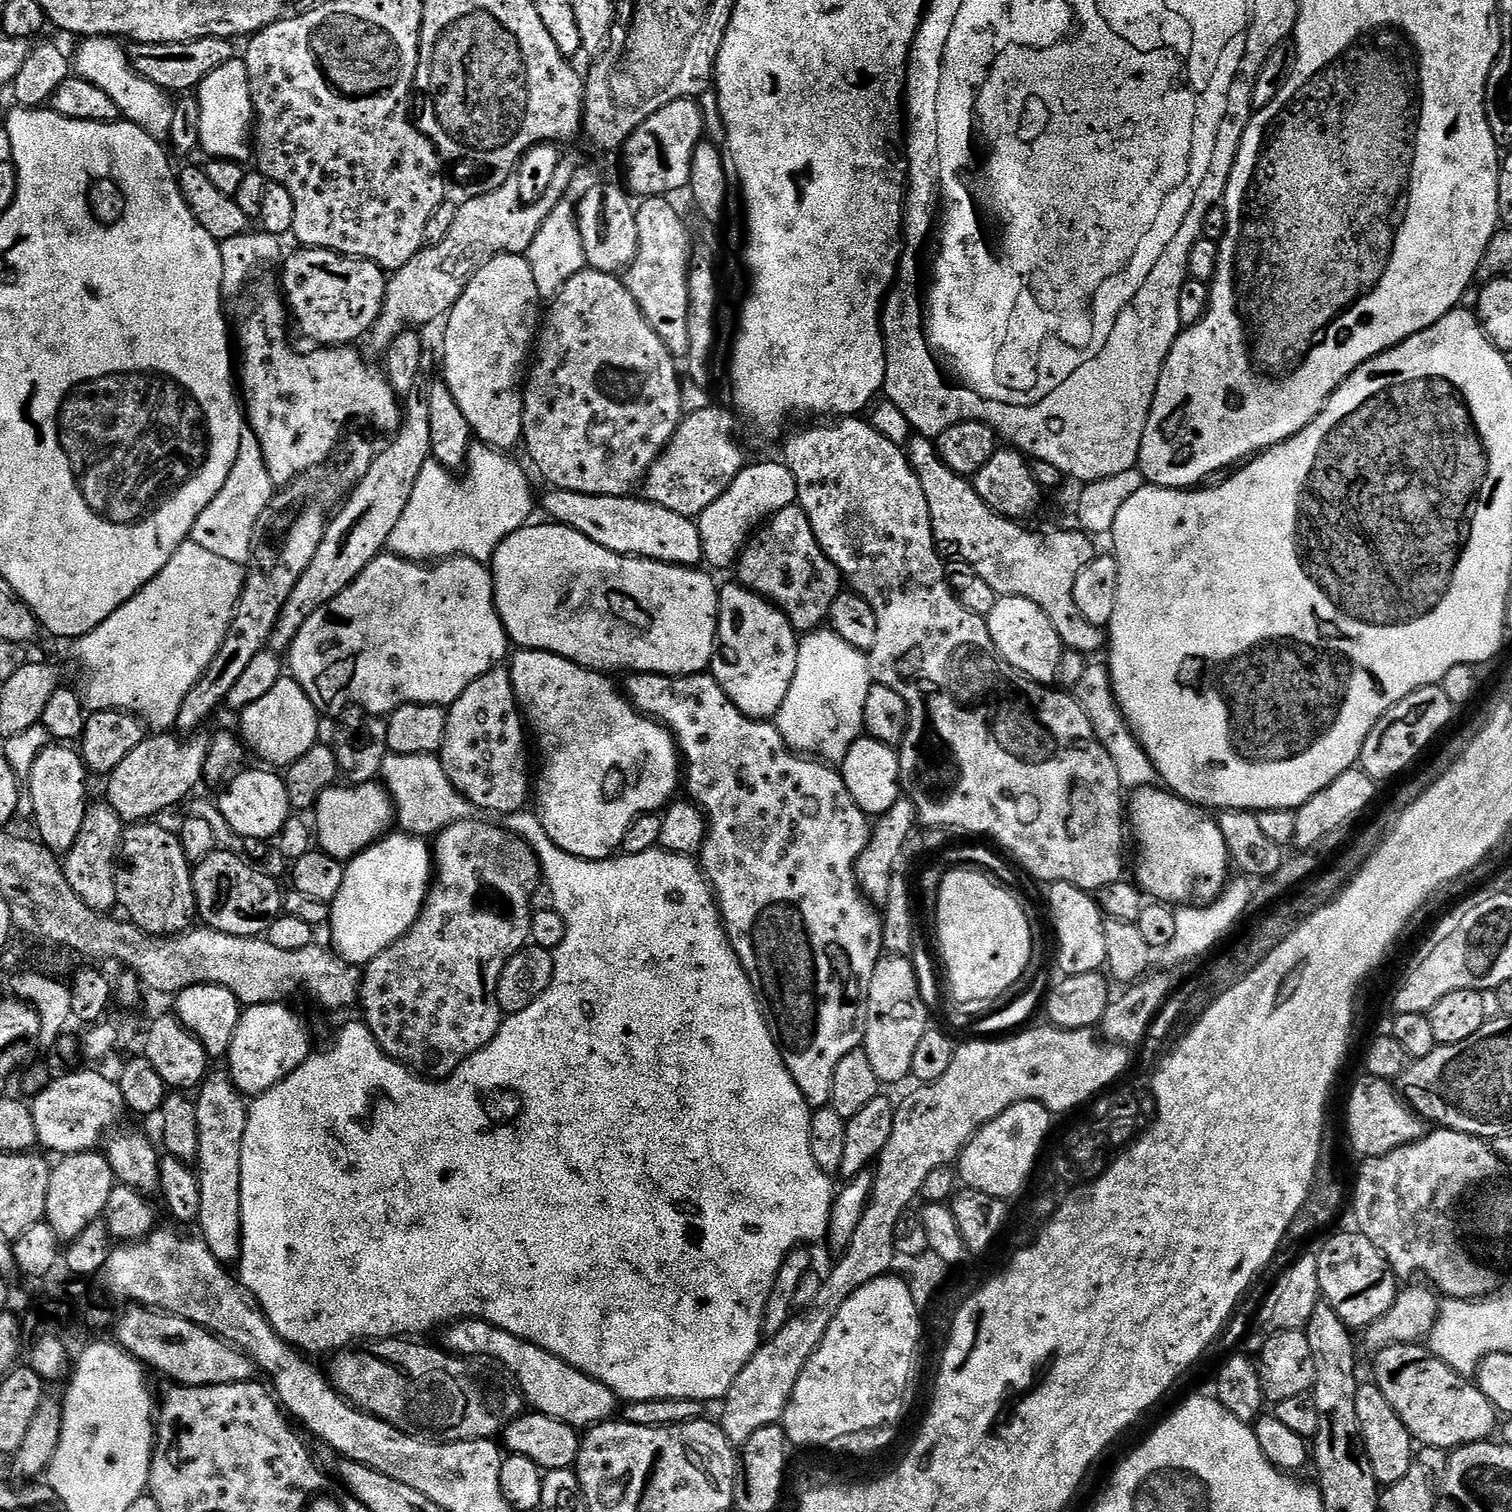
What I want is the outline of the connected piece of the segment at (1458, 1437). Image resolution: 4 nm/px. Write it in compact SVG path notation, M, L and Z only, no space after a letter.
M1392 1342L1389 1345L1377 1354L1372 1364L1372 1372L1376 1375L1374 1382L1417 1445L1455 1450L1491 1437L1488 1435L1496 1428L1498 1413L1475 1383L1469 1382L1419 1343Z

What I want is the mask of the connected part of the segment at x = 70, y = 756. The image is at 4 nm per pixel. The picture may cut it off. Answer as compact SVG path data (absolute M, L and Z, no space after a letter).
M49 744L39 751L28 768L28 796L34 816L37 839L43 846L55 852L68 852L77 845L88 815L86 798L86 776L88 770L75 749L64 744Z

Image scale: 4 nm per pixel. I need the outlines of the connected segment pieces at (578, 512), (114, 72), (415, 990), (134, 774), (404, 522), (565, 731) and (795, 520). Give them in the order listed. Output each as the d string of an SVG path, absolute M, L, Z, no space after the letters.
M549 491L544 508L551 519L558 524L578 530L598 546L620 556L642 556L646 560L657 560L663 564L696 566L703 557L702 542L695 519L666 510L657 504L635 495L591 496L577 492Z
M88 38L74 56L74 72L77 77L86 82L93 83L98 89L109 96L117 106L119 115L123 119L132 121L150 138L164 142L170 134L170 118L172 117L173 101L169 93L163 88L154 86L145 76L138 76L127 58L127 53L122 47L119 48L117 41L112 38Z
M480 818L471 820L458 820L448 824L437 832L434 837L434 875L430 880L430 887L424 898L424 904L419 916L413 922L413 926L404 936L389 944L384 951L378 953L375 958L363 969L362 979L358 984L358 1008L364 1011L362 1023L370 1030L378 1042L378 1046L387 1056L394 1058L399 1064L405 1064L417 1074L427 1074L432 1078L448 1076L468 1057L475 1052L480 1052L496 1036L502 1023L502 1013L496 1007L493 997L490 995L490 980L487 980L488 971L495 969L517 947L516 923L520 916L516 912L524 912L528 908L528 899L536 892L536 887L541 887L542 873L540 863L536 861L532 848L516 836L511 836L503 826L496 828L492 824L483 824Z
M148 734L140 745L134 746L118 766L113 769L108 780L107 807L124 822L144 822L149 818L156 818L159 812L172 808L196 783L204 780L204 762L208 757L209 737L192 734L187 738L172 734Z
M473 443L467 451L464 480L455 480L455 475L441 464L424 464L412 481L408 501L388 536L387 551L417 562L439 562L453 556L491 561L496 545L511 532L525 527L532 512L528 476L523 466L508 456L511 455L507 451Z
M525 648L523 650L516 650L516 653L513 651L511 653L512 656L512 669L509 667L507 669L507 675L509 678L509 682L512 684L512 693L516 698L516 706L520 709L523 719L526 721L526 728L529 733L532 732L536 736L540 736L540 773L535 773L534 776L534 804L536 800L536 805L534 805L534 811L537 816L540 817L540 824L546 830L546 834L549 838L551 838L559 848L562 849L563 852L569 852L572 856L577 856L578 858L582 858L583 860L606 860L609 859L610 851L608 852L608 848L615 849L617 845L619 845L621 835L625 828L628 828L632 825L637 818L646 816L649 814L656 814L661 811L677 795L676 792L676 784L678 788L678 781L682 776L682 760L678 755L678 749L676 747L676 741L671 732L668 731L667 728L664 727L663 724L649 718L643 716L642 713L637 712L635 708L632 707L631 703L622 695L621 689L619 687L616 688L611 684L609 677L605 675L603 672L594 672L591 668L583 668L582 666L578 666L574 662L570 662L566 658L562 658L558 654L554 654L553 652L540 652L537 648Z
M799 506L780 509L747 539L734 564L735 579L775 604L797 633L806 634L825 623L828 604L837 595L842 577L818 546Z

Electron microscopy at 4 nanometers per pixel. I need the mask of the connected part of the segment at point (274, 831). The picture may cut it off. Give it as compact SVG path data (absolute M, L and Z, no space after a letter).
M247 770L237 772L227 781L223 789L225 792L220 797L215 797L216 809L222 814L225 825L237 837L271 841L282 830L283 824L287 822L293 811L286 794L283 775L272 770L264 771L266 772L247 772Z

